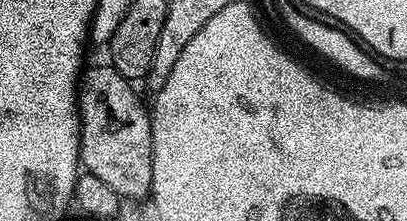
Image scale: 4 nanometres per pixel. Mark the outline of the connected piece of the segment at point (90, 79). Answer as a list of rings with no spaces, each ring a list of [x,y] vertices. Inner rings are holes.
[[[104,62],[97,68],[83,69],[78,89],[80,106],[80,163],[83,171],[102,178],[110,190],[114,190],[125,201],[143,201],[152,190],[152,118],[147,103],[140,101],[133,81],[127,80],[111,63]]]

